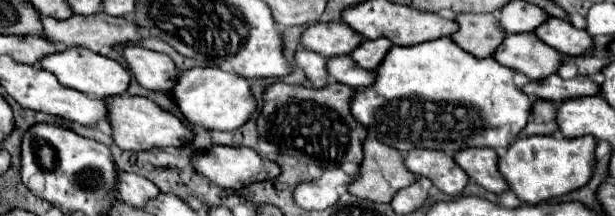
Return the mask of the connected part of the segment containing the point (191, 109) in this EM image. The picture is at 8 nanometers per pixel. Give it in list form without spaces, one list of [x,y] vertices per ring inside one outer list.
[[[197,66],[181,72],[179,80],[173,86],[173,100],[189,124],[203,126],[207,130],[237,130],[249,120],[255,110],[255,100],[251,96],[247,80],[217,66]]]

